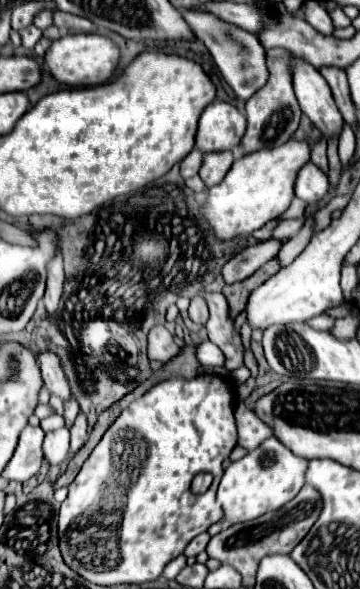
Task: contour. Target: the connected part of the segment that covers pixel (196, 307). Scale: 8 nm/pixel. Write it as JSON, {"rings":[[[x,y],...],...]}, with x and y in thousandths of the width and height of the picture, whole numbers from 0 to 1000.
{"rings":[[[550,503],[533,506],[528,523],[522,523],[522,533],[528,533],[528,543],[533,547],[567,553],[572,543],[578,543],[578,520],[572,520],[572,513],[561,506],[550,506]]]}

